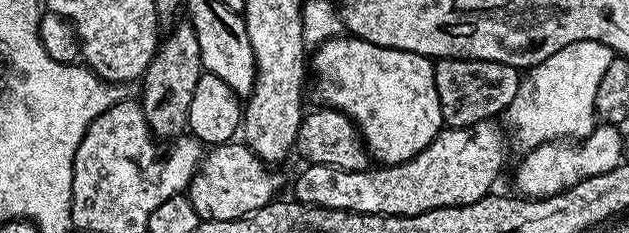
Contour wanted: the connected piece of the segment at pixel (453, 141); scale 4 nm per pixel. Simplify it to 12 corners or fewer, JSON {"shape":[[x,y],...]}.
{"shape":[[497,123],[446,128],[408,162],[306,164],[293,199],[415,216],[491,195]]}

